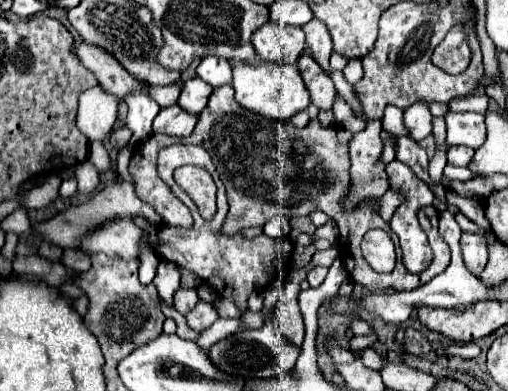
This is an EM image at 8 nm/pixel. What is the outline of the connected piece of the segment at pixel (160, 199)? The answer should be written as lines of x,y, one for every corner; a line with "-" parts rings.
152,135
130,159
130,175
136,181
136,195
150,203
158,215
162,215
165,224
190,229
193,224
192,215
182,205
170,187
156,173
156,155
162,149
162,135

